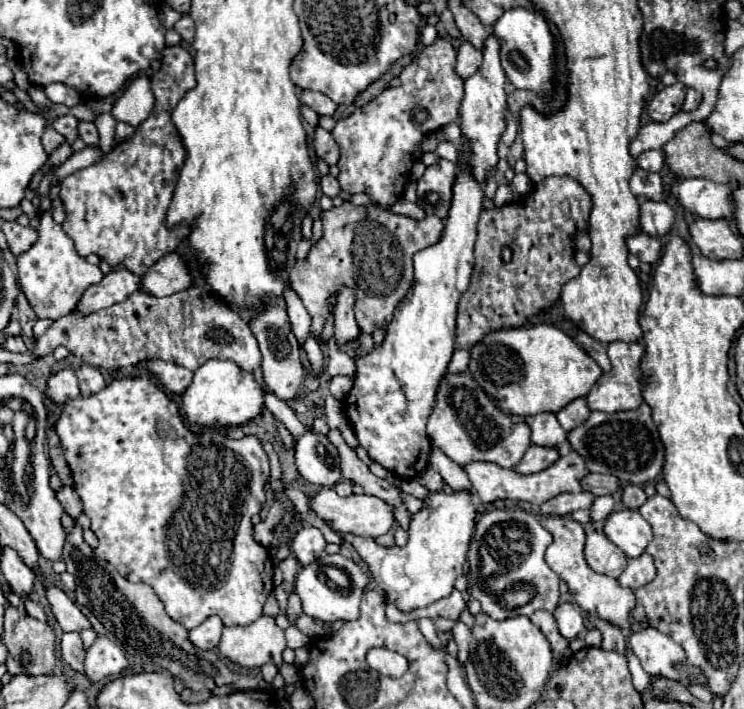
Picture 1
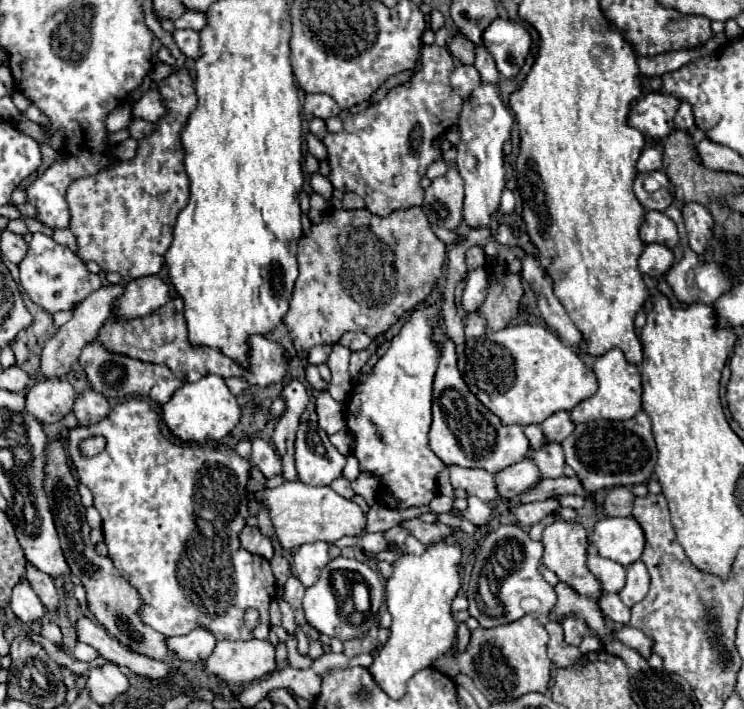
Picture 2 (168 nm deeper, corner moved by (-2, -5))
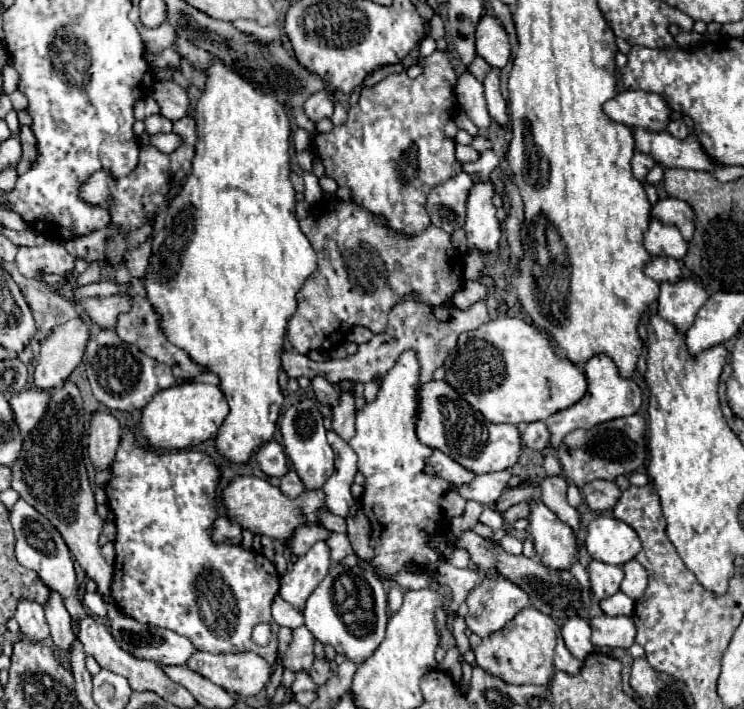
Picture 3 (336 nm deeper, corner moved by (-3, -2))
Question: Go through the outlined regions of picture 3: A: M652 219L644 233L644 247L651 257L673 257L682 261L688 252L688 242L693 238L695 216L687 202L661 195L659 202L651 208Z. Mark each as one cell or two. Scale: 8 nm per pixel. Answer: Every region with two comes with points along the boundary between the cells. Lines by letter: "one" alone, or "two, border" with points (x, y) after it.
A: two, border (652, 218), (654, 217), (664, 223), (673, 225), (687, 242)

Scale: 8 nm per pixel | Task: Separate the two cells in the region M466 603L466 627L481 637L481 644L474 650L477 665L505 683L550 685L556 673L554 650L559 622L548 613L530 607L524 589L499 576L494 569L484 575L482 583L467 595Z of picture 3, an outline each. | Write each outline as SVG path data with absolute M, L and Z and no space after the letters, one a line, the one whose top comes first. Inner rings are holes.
M494 569L484 575L482 583L467 595L466 603L468 606L468 614L464 618L467 623L466 627L481 639L493 635L494 632L499 632L515 618L516 614L530 607L528 594L524 592L524 589L518 588L504 576L499 576Z
M532 607L524 608L502 630L481 639L481 644L474 650L476 663L505 683L550 685L556 673L554 650L557 645L559 626L559 622L552 616L548 616L548 613Z

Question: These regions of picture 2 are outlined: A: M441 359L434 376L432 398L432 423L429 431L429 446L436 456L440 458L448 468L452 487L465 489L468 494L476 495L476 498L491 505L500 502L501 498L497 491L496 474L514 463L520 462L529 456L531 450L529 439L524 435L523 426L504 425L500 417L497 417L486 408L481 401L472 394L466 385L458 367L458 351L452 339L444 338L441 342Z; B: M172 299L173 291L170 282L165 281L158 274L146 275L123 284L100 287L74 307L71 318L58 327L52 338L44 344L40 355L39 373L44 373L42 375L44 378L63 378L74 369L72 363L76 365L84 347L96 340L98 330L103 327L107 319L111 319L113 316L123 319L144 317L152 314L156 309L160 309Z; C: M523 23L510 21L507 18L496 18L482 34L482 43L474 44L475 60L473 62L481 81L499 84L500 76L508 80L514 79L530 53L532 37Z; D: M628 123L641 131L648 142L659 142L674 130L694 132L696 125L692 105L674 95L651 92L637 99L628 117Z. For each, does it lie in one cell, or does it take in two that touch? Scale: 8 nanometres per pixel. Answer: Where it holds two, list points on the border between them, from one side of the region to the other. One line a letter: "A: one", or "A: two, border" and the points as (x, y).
A: two, border (447, 467), (452, 464), (464, 467), (478, 467), (495, 474)
B: two, border (123, 284), (123, 291), (114, 303), (114, 315)
C: two, border (482, 42), (489, 50), (495, 62), (495, 67), (501, 75)
D: two, border (681, 101), (673, 117), (675, 129)

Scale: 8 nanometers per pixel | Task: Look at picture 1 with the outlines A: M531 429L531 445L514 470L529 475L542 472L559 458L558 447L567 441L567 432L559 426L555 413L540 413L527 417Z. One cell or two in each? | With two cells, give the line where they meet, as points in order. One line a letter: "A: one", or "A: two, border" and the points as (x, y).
A: two, border (531, 444), (555, 447), (557, 449)

